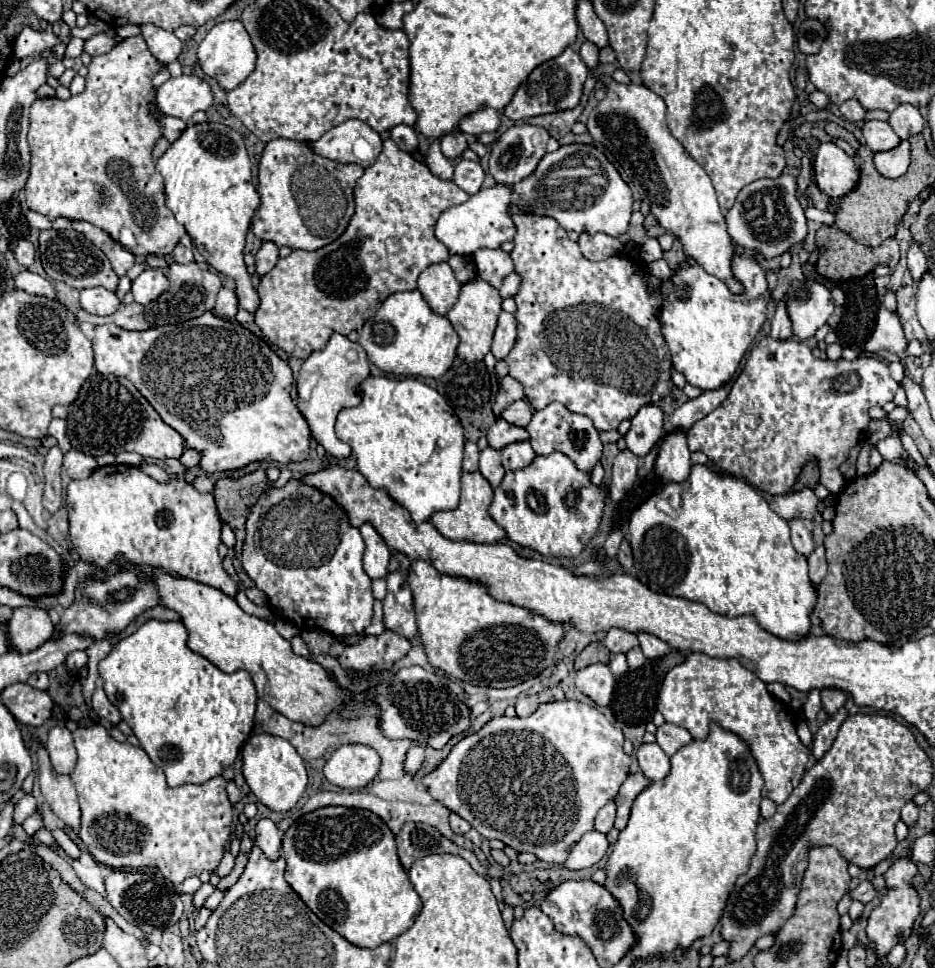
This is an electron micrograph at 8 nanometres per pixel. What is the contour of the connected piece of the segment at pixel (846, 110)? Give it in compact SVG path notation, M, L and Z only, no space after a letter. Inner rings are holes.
M857 99L845 101L845 103L839 107L839 111L841 111L841 115L843 115L847 121L851 121L851 123L863 121L863 117L865 117L865 109L863 109L863 105L861 105Z

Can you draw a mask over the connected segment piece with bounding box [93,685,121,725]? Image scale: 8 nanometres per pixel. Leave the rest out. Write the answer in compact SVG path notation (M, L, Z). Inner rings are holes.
M99 685L99 687L95 689L95 693L93 693L93 711L95 711L99 717L111 721L113 725L117 725L117 723L121 721L119 711L115 709L115 705L109 703L109 699L107 699L107 695L105 695L105 691L103 691L101 685Z

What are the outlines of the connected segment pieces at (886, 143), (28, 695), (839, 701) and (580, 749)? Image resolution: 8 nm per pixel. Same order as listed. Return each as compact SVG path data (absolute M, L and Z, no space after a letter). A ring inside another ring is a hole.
M865 121L863 125L863 137L867 147L877 153L877 151L889 151L899 145L899 137L891 129L887 121Z
M27 683L9 685L1 693L1 701L7 705L11 715L27 727L43 725L51 717L51 711L53 711L51 695Z
M823 689L821 691L821 703L823 703L823 709L829 717L833 717L833 713L837 713L843 703L845 703L845 693L839 691L839 689Z
M553 701L553 703L543 703L537 707L535 713L531 713L529 717L493 717L479 733L469 735L465 739L461 739L451 753L447 755L447 759L429 775L423 777L423 783L427 785L427 791L433 795L433 799L441 801L447 809L455 811L457 815L461 815L463 819L467 819L471 823L471 827L475 827L483 837L487 839L499 839L505 845L513 847L517 853L533 853L537 859L551 863L551 865L561 865L567 855L571 853L573 845L587 833L593 831L593 821L595 815L599 813L599 809L603 805L607 805L609 801L615 799L621 783L627 779L629 775L629 765L631 765L631 757L623 751L623 733L621 729L617 729L613 723L609 723L605 719L605 715L601 711L597 711L591 705L579 703L579 701Z

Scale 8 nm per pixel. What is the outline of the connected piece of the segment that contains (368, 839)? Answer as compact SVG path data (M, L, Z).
M321 807L301 815L283 835L281 855L287 861L285 881L299 893L303 903L331 929L357 947L379 947L407 931L421 913L421 899L407 871L401 867L395 837L381 817L365 809Z

